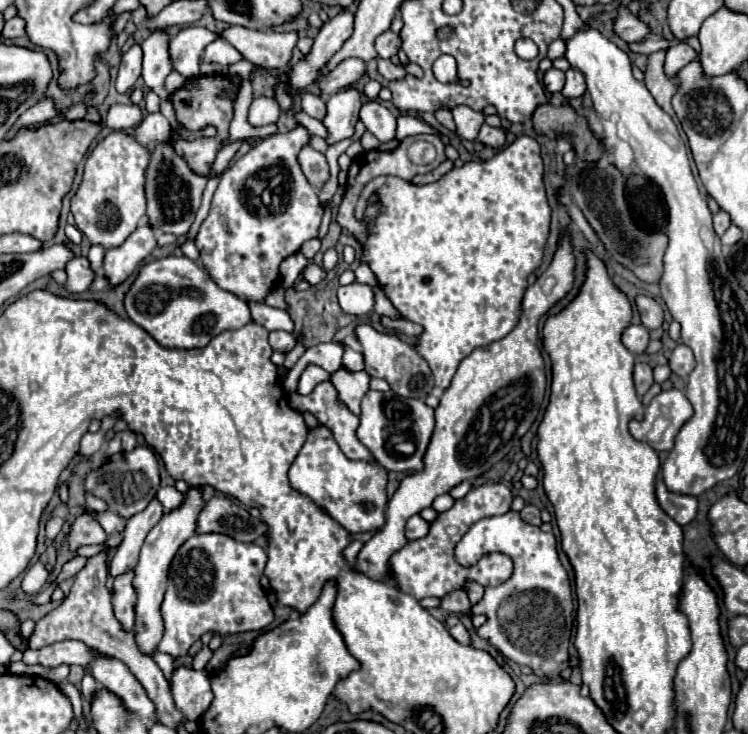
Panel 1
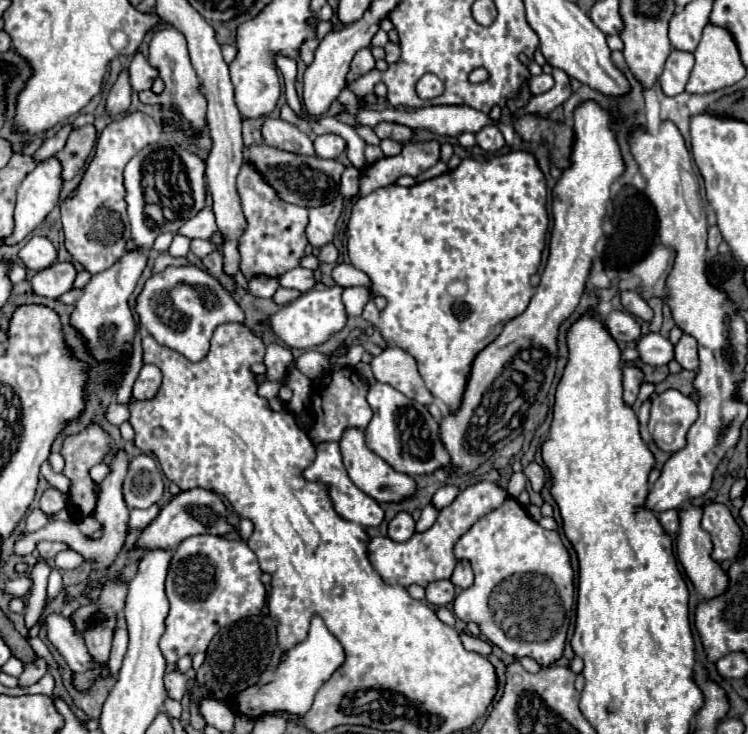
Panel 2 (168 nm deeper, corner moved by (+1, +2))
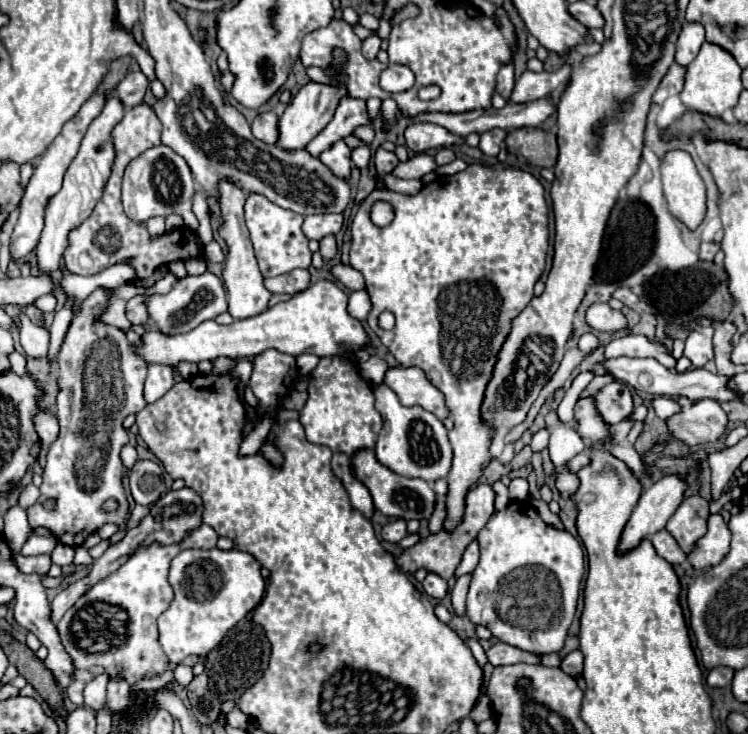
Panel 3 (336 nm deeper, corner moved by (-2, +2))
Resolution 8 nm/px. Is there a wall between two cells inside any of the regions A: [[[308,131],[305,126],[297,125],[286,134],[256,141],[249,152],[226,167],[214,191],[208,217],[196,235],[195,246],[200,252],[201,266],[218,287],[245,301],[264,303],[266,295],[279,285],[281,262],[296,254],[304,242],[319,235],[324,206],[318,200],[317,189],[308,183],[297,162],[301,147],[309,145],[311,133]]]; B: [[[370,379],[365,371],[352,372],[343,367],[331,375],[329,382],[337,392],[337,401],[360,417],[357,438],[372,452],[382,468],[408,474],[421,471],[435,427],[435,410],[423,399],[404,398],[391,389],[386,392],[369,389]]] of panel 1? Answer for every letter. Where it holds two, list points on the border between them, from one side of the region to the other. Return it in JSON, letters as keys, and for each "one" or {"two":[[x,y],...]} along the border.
{"A":"one","B":{"two":[[369,389],[360,400],[360,416]]}}

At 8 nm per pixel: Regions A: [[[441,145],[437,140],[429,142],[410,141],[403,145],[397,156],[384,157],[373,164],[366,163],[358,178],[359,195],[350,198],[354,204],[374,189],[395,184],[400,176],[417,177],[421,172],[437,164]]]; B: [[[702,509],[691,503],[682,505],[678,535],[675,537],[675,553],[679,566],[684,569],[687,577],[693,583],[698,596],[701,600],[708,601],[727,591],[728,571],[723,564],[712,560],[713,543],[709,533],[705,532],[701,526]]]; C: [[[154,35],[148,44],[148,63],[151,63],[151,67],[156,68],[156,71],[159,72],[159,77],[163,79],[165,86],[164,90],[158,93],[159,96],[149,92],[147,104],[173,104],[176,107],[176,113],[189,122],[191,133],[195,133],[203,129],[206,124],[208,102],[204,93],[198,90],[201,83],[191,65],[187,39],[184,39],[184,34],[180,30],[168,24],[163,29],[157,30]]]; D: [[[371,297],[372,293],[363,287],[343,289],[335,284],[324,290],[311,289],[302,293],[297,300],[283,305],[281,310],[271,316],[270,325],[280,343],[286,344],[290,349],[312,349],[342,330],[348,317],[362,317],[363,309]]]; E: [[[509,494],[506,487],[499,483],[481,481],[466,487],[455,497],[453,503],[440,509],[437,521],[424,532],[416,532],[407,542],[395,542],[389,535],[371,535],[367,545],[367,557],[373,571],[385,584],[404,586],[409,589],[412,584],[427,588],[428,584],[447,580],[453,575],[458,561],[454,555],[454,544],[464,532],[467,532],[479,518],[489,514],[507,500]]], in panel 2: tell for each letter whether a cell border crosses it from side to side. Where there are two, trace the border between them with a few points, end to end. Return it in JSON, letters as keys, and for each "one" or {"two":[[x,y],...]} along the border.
{"A":"one","B":"one","C":"one","D":{"two":[[344,289],[341,292],[341,300],[347,317]]},"E":"one"}

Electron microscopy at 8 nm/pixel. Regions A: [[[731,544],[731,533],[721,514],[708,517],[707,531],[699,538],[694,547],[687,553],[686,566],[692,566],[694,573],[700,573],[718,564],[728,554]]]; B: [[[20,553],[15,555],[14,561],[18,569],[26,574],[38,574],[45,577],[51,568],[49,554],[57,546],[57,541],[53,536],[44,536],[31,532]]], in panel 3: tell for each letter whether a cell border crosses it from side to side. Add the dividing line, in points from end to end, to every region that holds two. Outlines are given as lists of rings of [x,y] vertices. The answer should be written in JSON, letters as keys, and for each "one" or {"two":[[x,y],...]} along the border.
{"A":"one","B":{"two":[[19,554],[25,556],[48,555]]}}

